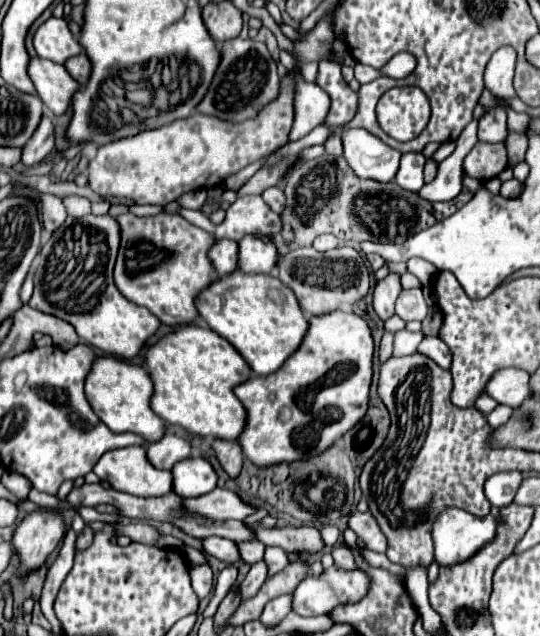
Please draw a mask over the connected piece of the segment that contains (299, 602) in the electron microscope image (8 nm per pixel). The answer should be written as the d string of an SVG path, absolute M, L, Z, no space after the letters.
M332 564L320 576L310 574L308 578L304 578L298 584L298 588L294 592L292 610L298 612L300 616L322 616L322 614L328 614L330 610L334 610L336 606L346 606L346 604L354 604L354 602L362 600L368 592L368 586L370 586L370 580L364 572L344 570L344 568L338 568L336 564Z

